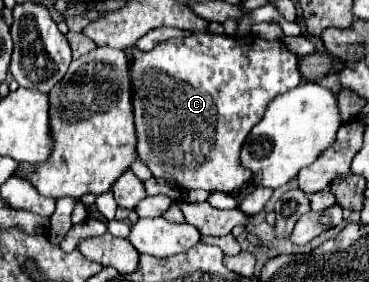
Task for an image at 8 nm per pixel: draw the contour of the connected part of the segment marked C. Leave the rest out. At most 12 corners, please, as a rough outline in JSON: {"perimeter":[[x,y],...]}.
{"perimeter":[[281,40],[129,48],[137,152],[181,190],[239,192],[241,146],[299,86]]}

